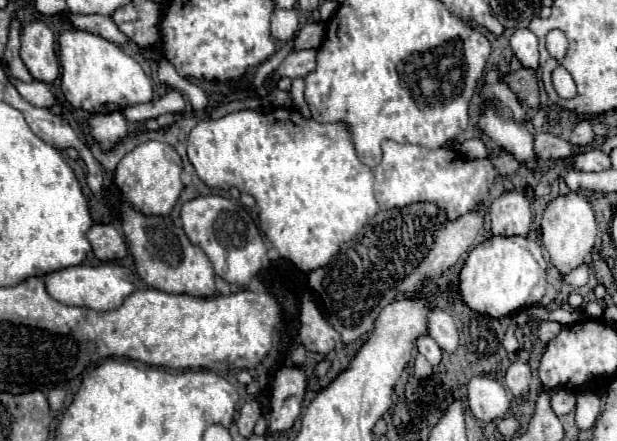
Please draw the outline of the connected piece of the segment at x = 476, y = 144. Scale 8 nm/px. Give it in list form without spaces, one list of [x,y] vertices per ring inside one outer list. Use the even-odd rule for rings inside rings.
[[[468,139],[468,141],[464,141],[462,147],[460,147],[460,153],[462,153],[466,159],[488,157],[488,149],[486,149],[486,145],[484,145],[480,139]]]

